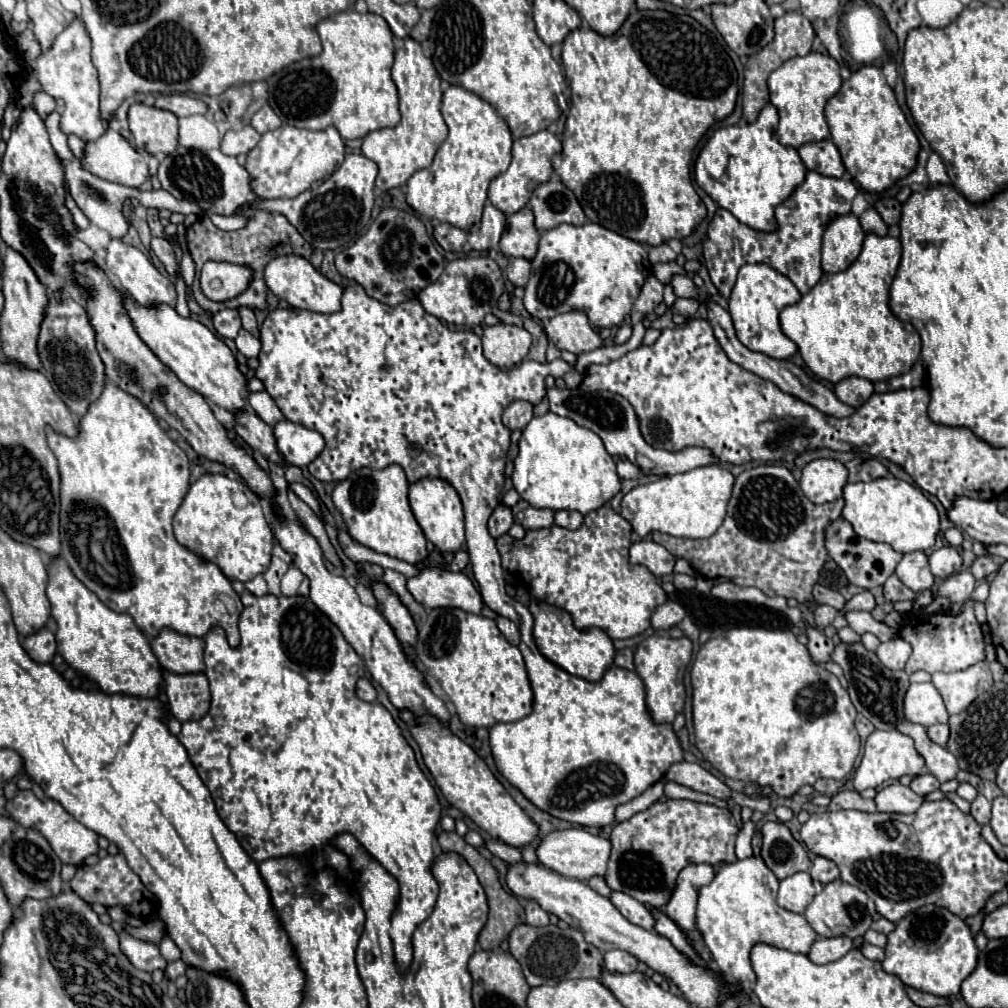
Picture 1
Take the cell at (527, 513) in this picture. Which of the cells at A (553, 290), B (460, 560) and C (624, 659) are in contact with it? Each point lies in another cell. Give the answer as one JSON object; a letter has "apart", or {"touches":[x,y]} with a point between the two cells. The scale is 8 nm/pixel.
{"A":"apart","B":"apart","C":"apart"}

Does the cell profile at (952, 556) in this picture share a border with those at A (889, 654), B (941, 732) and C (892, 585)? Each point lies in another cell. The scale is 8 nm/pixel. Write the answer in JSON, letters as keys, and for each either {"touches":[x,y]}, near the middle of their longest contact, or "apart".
{"A":"apart","B":"apart","C":"apart"}

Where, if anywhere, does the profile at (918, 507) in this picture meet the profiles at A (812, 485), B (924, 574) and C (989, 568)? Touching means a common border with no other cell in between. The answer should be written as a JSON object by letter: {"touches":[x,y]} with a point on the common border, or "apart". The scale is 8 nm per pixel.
{"A":{"touches":[843,490]},"B":{"touches":[914,551]},"C":"apart"}

